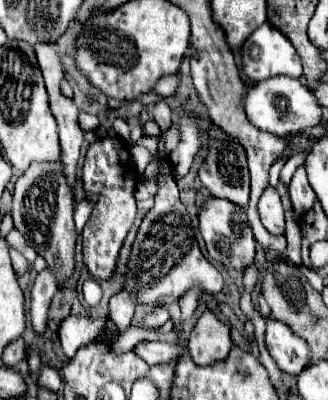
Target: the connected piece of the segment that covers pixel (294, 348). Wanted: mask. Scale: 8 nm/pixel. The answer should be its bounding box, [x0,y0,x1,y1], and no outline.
[266,317,310,377]

